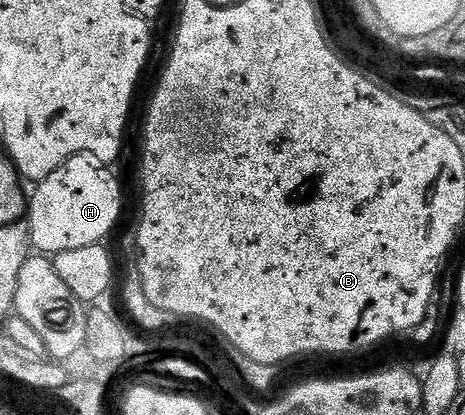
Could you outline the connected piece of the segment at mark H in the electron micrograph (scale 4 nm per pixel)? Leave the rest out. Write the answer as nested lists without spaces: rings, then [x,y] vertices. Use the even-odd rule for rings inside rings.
[[[73,156],[34,187],[37,189],[28,197],[27,223],[32,247],[38,253],[56,254],[108,241],[121,216],[121,184],[113,171],[110,165],[94,156]]]

